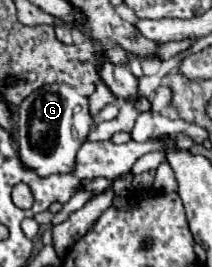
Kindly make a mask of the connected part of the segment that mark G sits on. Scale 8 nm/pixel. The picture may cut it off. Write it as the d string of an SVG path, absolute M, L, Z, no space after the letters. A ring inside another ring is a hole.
M67 84L41 86L29 94L17 110L17 130L19 130L19 156L23 164L35 170L39 176L71 172L75 164L75 154L85 142L93 118L89 116L87 98Z

